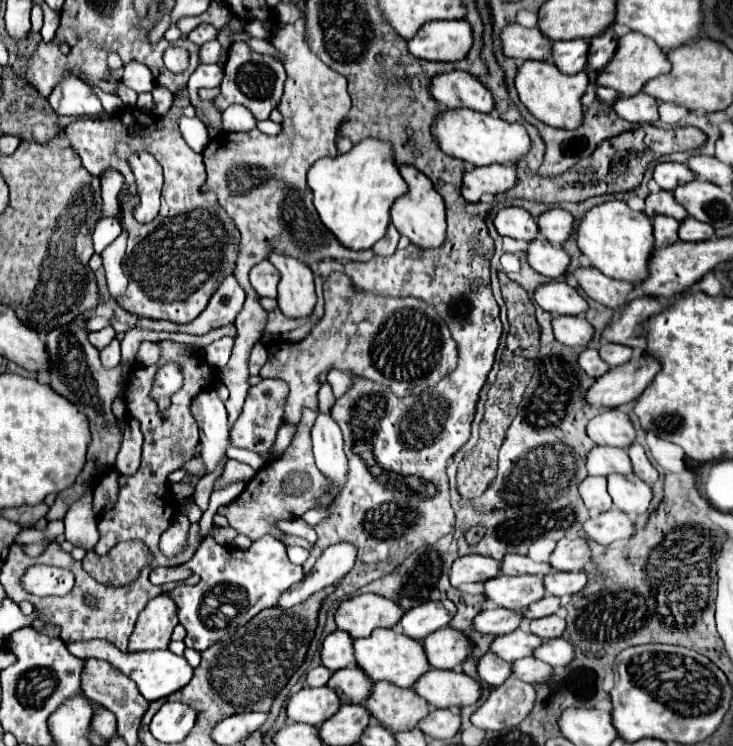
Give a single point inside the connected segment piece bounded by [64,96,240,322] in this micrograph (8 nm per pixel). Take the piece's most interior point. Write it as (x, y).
(174, 264)

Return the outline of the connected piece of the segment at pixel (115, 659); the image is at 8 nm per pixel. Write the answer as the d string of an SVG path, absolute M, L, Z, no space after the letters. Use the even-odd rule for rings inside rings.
M90 640L90 642L72 642L68 644L70 652L78 658L102 658L108 660L112 666L120 668L126 676L130 676L138 690L142 692L142 696L150 702L158 700L158 698L166 698L172 692L184 688L190 680L192 680L192 666L186 662L186 658L172 654L170 650L152 650L152 652L120 652L114 644L106 642L106 640Z

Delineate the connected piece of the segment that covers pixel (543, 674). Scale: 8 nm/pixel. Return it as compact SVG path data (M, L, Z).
M522 658L514 662L514 676L528 684L540 684L550 682L554 678L554 668L536 658Z

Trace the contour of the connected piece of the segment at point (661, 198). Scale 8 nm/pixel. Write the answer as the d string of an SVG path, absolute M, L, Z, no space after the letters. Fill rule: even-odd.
M658 190L658 192L650 192L646 198L646 214L650 218L662 214L662 216L672 216L676 220L686 220L688 212L674 200L674 194L668 190Z

